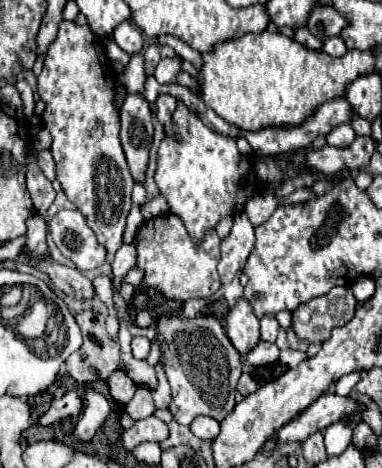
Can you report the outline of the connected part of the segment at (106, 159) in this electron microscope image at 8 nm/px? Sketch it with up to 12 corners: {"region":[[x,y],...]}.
{"region":[[61,22],[39,74],[55,174],[107,262],[133,178],[117,72]]}

